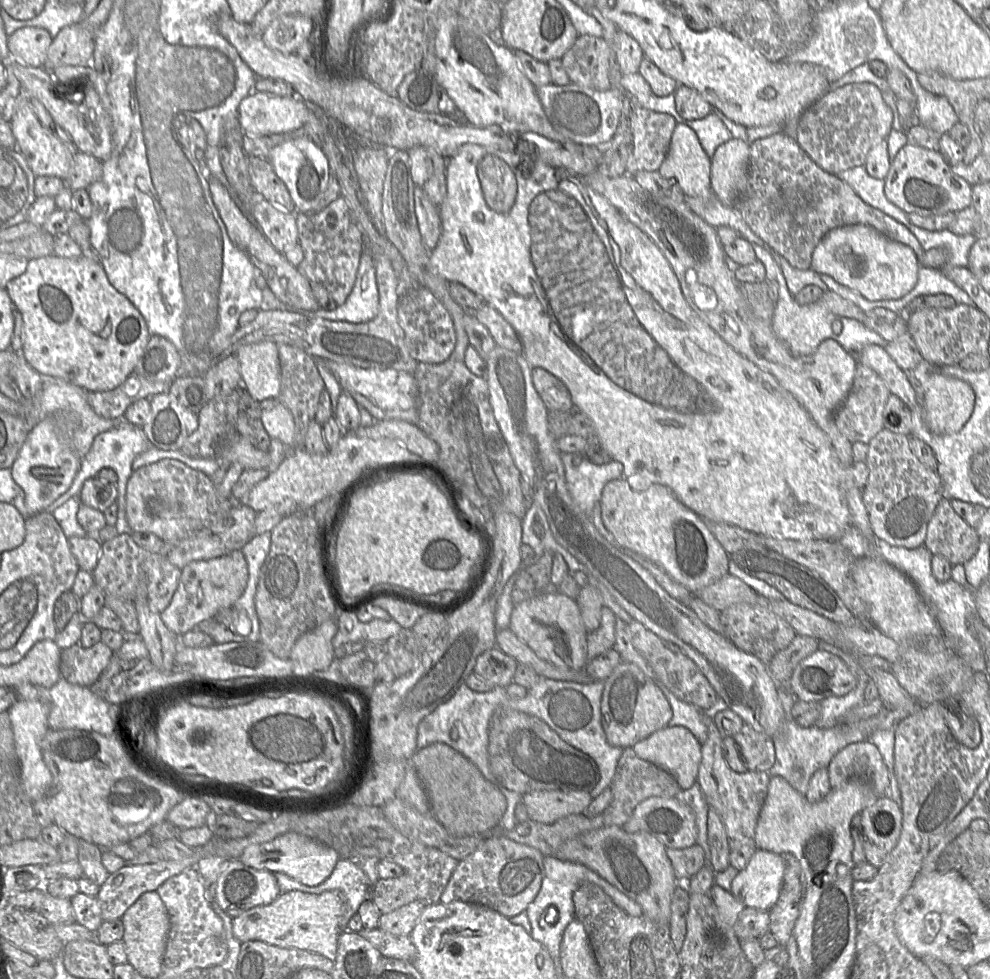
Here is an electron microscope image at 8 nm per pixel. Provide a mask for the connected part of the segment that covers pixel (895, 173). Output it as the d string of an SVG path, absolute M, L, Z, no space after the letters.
M905 145L897 153L885 178L885 195L905 213L920 215L957 212L971 205L972 186L955 174L939 151Z

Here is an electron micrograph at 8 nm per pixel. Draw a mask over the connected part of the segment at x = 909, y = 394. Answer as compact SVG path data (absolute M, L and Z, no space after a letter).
M868 344L861 350L857 360L873 369L885 382L891 394L898 396L909 408L915 406L916 395L909 379L885 347Z

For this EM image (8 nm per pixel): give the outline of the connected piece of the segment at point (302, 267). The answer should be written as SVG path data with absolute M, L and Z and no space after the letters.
M340 195L337 199L332 201L329 205L327 205L325 208L322 210L315 212L315 213L305 213L305 212L299 212L297 211L295 213L295 220L296 220L296 225L298 229L298 243L302 247L304 258L300 264L297 266L297 270L309 281L310 286L313 282L319 282L321 283L330 293L334 301L337 303L338 306L342 305L349 294L351 293L355 281L356 281L356 275L358 271L358 266L360 263L360 257L362 253L362 243L361 243L361 238L360 238L360 229L359 227L351 220L350 218L350 208L348 206L347 200L343 195Z

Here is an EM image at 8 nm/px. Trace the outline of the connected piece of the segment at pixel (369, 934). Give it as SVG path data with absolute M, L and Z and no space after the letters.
M362 928L359 935L368 940L382 956L413 962L416 948L409 936L395 936L382 929Z

